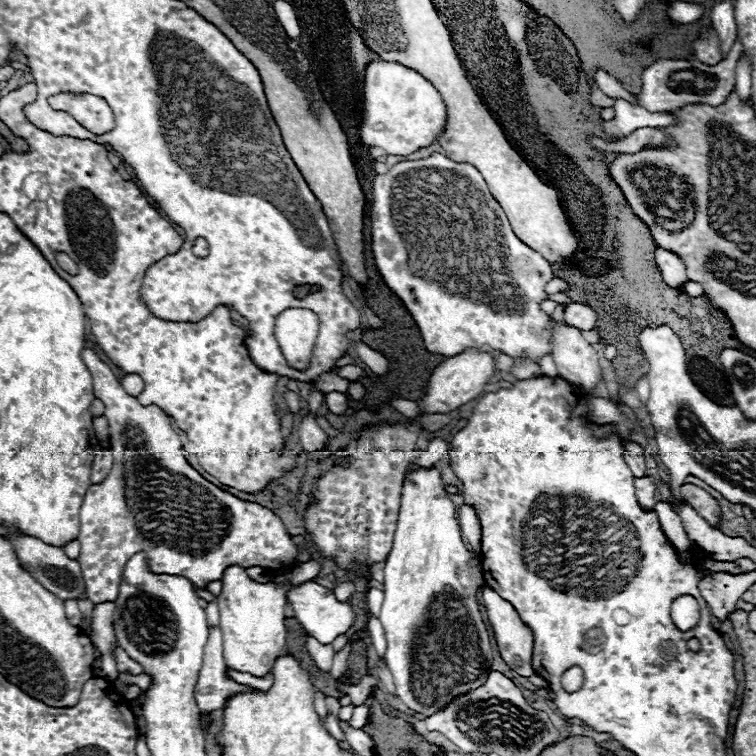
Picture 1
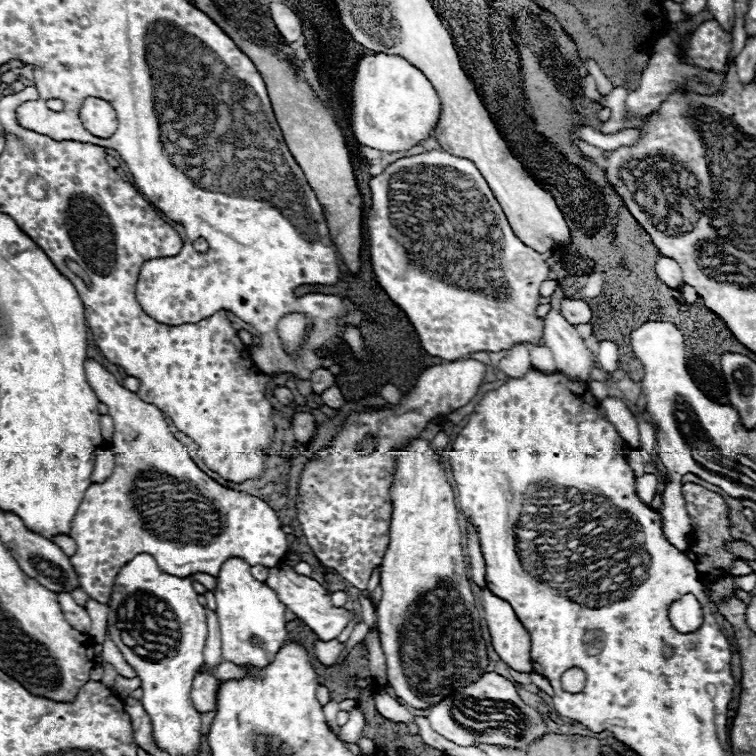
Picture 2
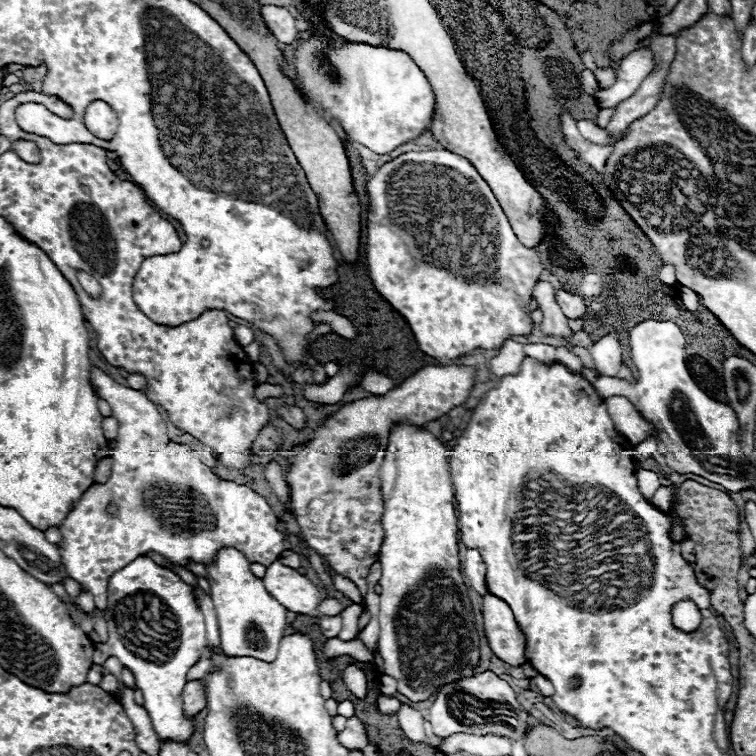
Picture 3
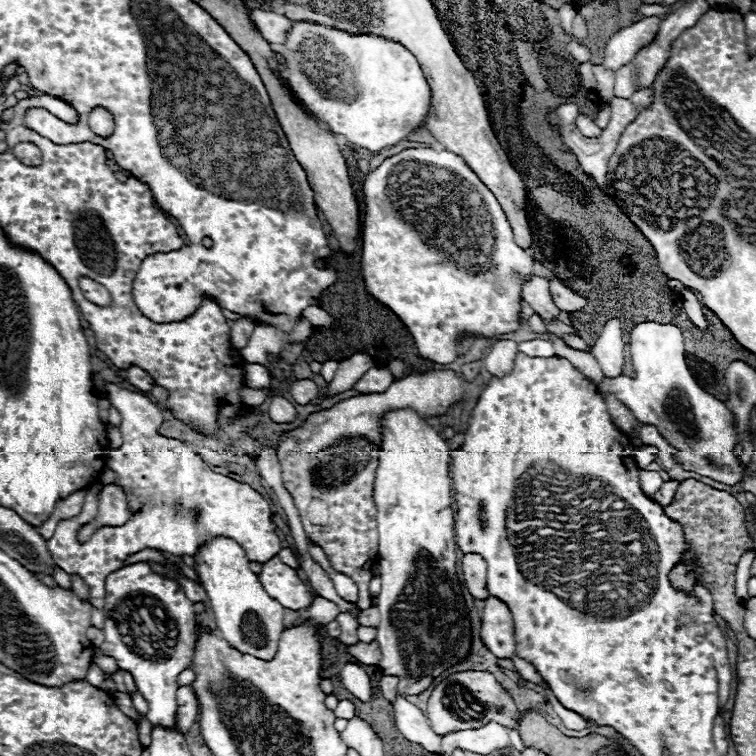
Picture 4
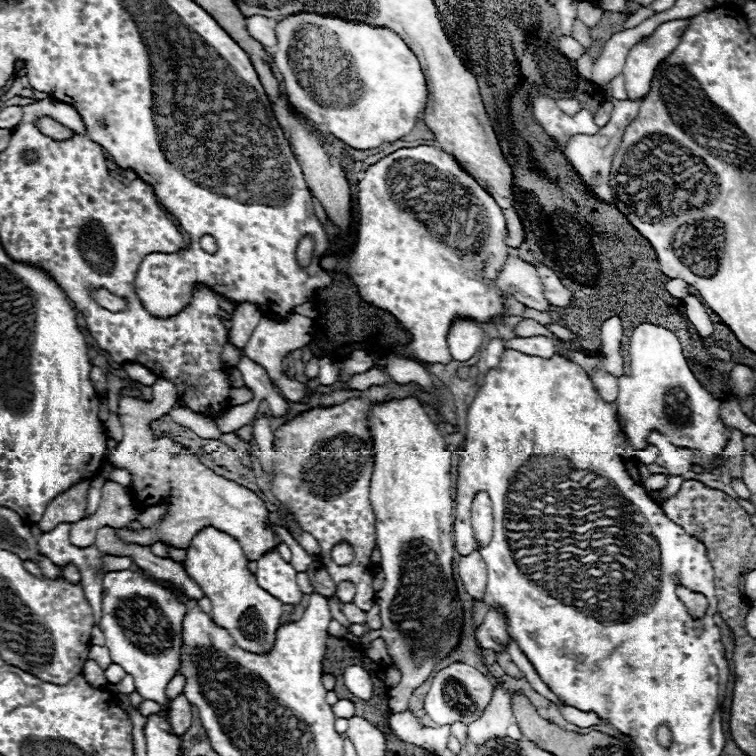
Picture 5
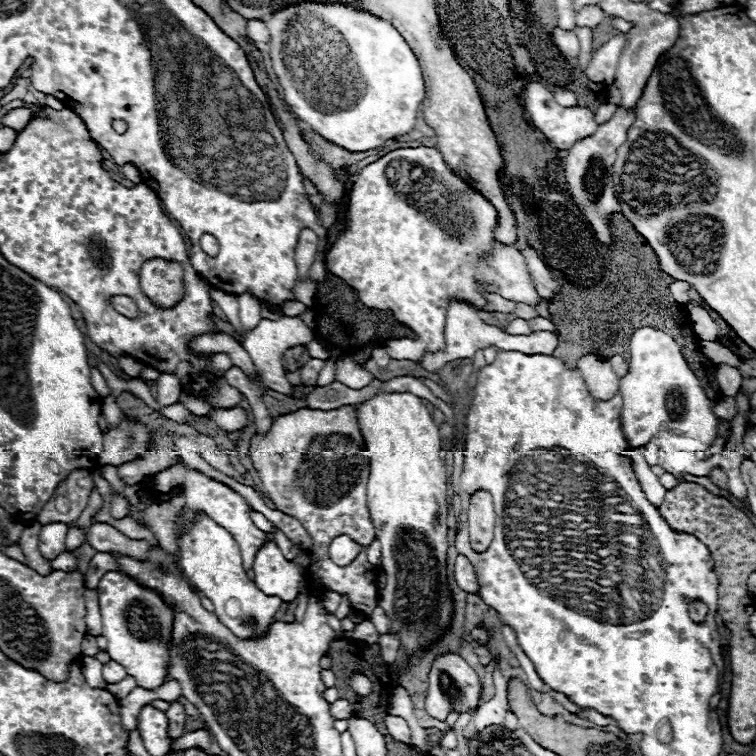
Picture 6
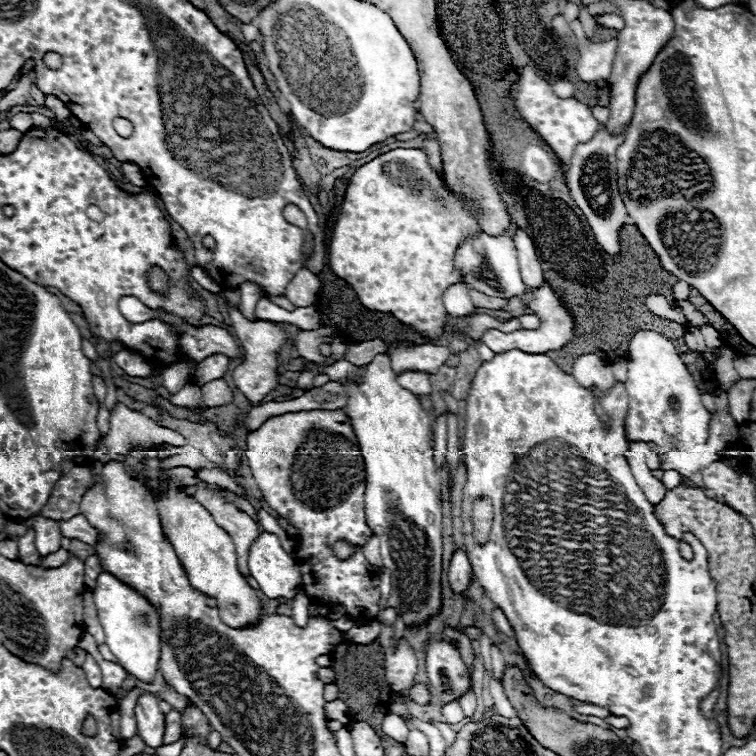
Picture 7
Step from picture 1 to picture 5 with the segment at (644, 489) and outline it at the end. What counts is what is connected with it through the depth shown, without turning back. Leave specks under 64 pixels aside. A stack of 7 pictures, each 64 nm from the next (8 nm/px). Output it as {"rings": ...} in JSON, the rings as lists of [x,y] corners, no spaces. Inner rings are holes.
{"rings":[[[652,474],[650,480],[644,482],[644,488],[646,488],[646,490],[660,490],[660,488],[664,488],[666,484],[668,484],[668,476],[666,476],[666,474]]]}

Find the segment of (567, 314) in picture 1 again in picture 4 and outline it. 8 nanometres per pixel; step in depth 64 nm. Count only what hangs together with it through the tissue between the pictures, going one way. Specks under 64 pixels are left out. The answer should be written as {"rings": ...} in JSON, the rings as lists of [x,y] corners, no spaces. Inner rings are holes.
{"rings":[[[558,278],[548,280],[548,284],[550,284],[550,296],[552,296],[554,304],[556,304],[560,310],[564,310],[564,312],[574,312],[574,310],[584,308],[586,300],[584,300],[582,296],[574,294],[570,288],[566,288]]]}

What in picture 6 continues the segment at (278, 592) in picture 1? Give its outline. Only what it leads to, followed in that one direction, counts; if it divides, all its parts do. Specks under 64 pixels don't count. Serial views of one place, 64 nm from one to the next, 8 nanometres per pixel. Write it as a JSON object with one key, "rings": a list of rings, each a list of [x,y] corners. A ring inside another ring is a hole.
{"rings":[[[200,514],[190,526],[184,526],[184,534],[176,542],[180,548],[178,566],[182,568],[188,582],[214,602],[214,614],[218,616],[218,620],[240,638],[264,634],[274,620],[274,614],[280,608],[282,600],[266,596],[254,586],[246,570],[242,568],[238,544],[230,536],[230,532],[226,532],[206,514]]]}

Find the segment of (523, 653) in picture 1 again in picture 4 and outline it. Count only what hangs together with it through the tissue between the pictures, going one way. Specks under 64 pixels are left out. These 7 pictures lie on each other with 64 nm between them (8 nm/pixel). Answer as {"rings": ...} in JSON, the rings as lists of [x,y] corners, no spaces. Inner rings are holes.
{"rings":[[[498,598],[486,600],[480,636],[484,646],[498,658],[512,658],[512,654],[516,652],[512,614],[508,606],[504,606],[504,602],[500,602]]]}

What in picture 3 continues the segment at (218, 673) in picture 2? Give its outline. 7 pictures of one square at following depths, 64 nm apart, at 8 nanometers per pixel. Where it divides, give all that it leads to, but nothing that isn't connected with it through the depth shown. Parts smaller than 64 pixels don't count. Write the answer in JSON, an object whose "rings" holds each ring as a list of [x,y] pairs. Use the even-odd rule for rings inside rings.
{"rings":[[[202,660],[202,662],[198,662],[196,666],[192,666],[192,668],[188,670],[186,680],[188,680],[188,682],[192,682],[192,680],[200,680],[208,670],[210,670],[210,662],[208,662],[208,660],[206,660],[206,662]]]}

